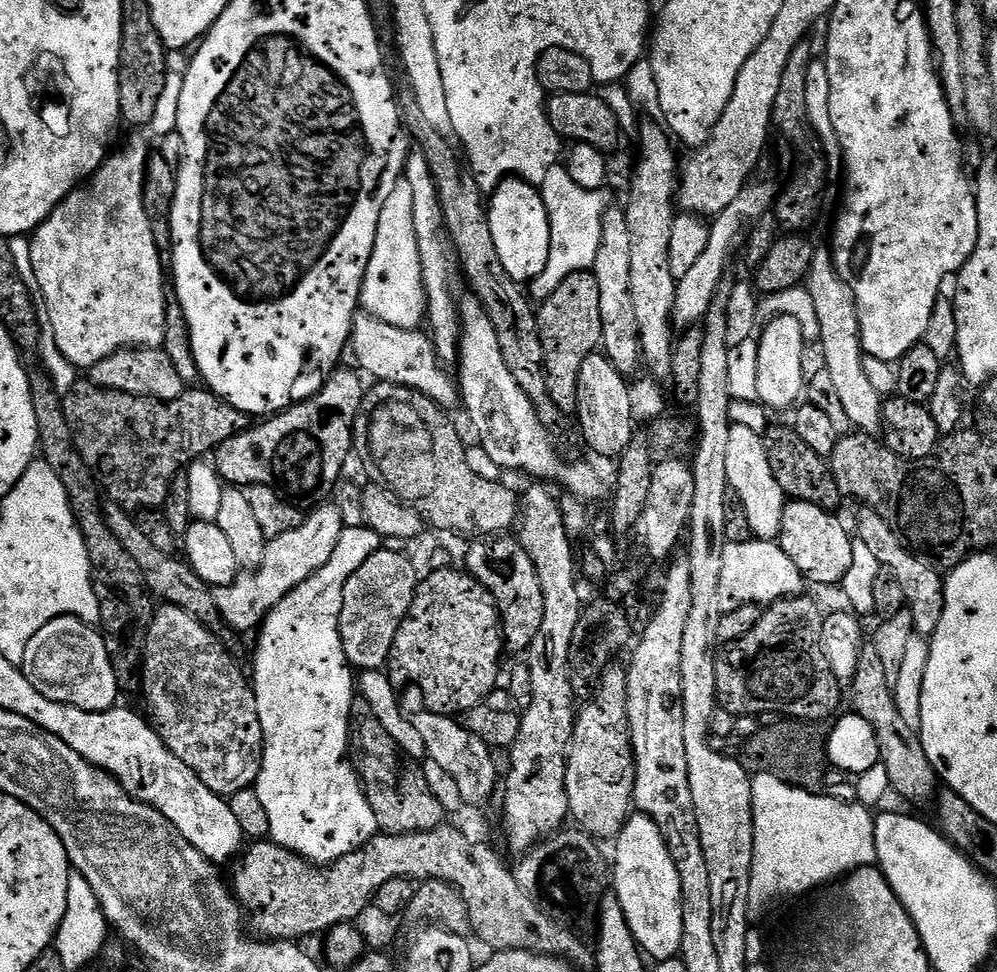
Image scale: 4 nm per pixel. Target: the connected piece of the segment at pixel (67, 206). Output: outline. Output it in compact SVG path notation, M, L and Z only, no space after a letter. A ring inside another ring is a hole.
M132 134L132 137L109 155L108 159L100 165L100 168L91 178L81 183L57 206L48 217L36 227L36 231L30 236L30 262L32 263L31 279L36 280L40 287L39 299L42 301L42 308L48 311L46 324L52 327L51 343L55 349L68 359L69 363L77 370L91 370L98 362L102 362L110 354L124 348L154 348L164 343L164 327L168 317L168 305L170 296L164 293L164 280L166 284L166 268L160 265L161 248L154 242L154 234L150 230L150 218L144 209L144 176L148 173L148 140L144 134Z

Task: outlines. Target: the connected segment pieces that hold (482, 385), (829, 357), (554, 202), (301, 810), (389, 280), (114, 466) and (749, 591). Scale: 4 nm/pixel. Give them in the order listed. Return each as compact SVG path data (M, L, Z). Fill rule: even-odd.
M465 294L459 297L458 300L458 315L460 317L460 350L458 353L458 369L460 368L460 380L458 379L458 392L462 397L462 408L468 411L468 416L472 419L472 424L476 427L476 432L480 435L480 440L478 440L479 447L486 450L486 454L490 454L490 458L494 458L494 462L498 462L498 466L502 470L508 470L508 468L513 468L516 472L529 472L530 475L536 476L537 481L549 482L548 480L557 480L558 483L564 487L563 491L569 496L576 496L580 500L585 502L591 502L591 500L596 500L604 492L604 484L600 481L600 476L591 468L588 464L563 464L560 461L560 456L556 453L556 448L552 445L552 440L550 437L549 429L542 426L542 422L538 418L538 414L534 410L534 406L530 402L530 398L526 398L526 390L522 390L522 386L518 386L518 382L514 379L514 374L510 374L510 370L506 370L506 358L502 358L502 346L498 346L498 336L494 334L494 324L490 322L490 318L486 314L486 310L478 302L478 298L471 294Z
M817 247L812 253L810 270L806 281L806 289L814 300L815 313L818 316L820 336L818 347L824 353L825 370L834 382L835 392L846 410L846 415L853 429L865 434L876 434L881 431L880 410L882 397L874 386L870 386L870 378L866 378L864 369L865 350L860 343L860 323L856 304L852 300L852 291L845 286L836 269L831 247Z
M557 164L550 168L544 183L538 186L550 220L550 258L538 278L529 281L528 292L533 301L545 300L572 272L589 271L601 245L601 224L608 207L606 192L586 191L570 178L567 167Z
M345 527L338 538L338 546L334 546L334 554L330 554L330 562L272 608L259 629L256 669L250 672L264 735L264 757L254 787L268 815L268 836L273 844L296 852L316 866L333 864L338 858L363 848L364 843L378 832L374 810L350 759L348 737L354 699L354 669L342 650L340 637L340 599L346 582L366 558L382 548L382 538L377 532L359 527Z
M397 186L390 198L386 198L386 206L382 218L378 218L378 234L376 235L376 251L370 254L368 275L362 282L360 303L367 315L376 316L387 324L398 324L402 328L415 329L426 320L426 297L422 264L418 259L418 231L416 232L416 192L412 188Z
M80 378L77 379L74 387L62 396L66 422L72 431L72 441L76 444L76 452L84 459L90 471L99 477L98 484L102 489L103 495L105 497L108 495L109 498L112 499L111 503L115 505L115 507L122 508L129 514L137 514L136 512L142 511L143 508L163 509L164 503L168 500L168 493L171 492L174 487L174 481L172 481L172 479L174 479L179 472L181 475L189 464L207 457L204 456L207 452L208 455L215 453L216 449L222 447L227 440L235 436L240 436L243 432L253 427L253 417L247 416L242 410L238 410L234 406L230 406L230 402L226 402L221 396L215 396L214 393L205 390L203 387L200 388L194 389L193 392L192 389L185 390L178 398L174 398L173 400L159 400L158 398L150 398L149 396L135 396L134 394L126 394L118 390L99 388L97 384L92 383L91 379Z
M755 538L741 544L725 543L722 554L722 574L718 578L718 606L721 613L738 610L738 606L758 604L767 606L789 596L798 596L805 591L804 576L786 558L776 540L757 540Z

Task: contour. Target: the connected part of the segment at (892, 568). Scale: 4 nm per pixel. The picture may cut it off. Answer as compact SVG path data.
M864 506L859 510L861 512L856 516L856 528L860 531L861 542L868 547L869 554L880 563L881 569L892 572L894 578L898 578L898 583L902 586L906 609L913 615L913 633L931 638L936 632L944 609L945 577L935 568L926 566L926 562L912 555L894 534L894 530L890 530L890 526L881 518L877 509Z

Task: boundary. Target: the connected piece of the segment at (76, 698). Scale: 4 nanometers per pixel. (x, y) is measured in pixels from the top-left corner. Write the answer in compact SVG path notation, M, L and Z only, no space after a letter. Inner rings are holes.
M76 616L54 618L46 622L46 626L42 626L34 638L30 638L22 671L38 694L78 710L105 712L117 707L119 700L116 699L122 696L103 635L93 625L82 623Z

